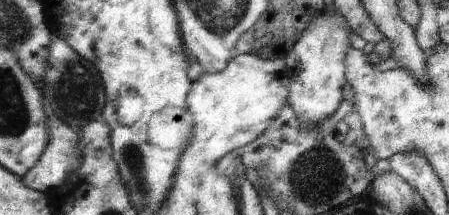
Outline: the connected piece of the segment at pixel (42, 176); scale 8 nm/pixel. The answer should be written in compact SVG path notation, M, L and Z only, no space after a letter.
M48 117L50 143L36 166L24 174L23 182L39 192L61 187L82 162L80 135L61 119Z

